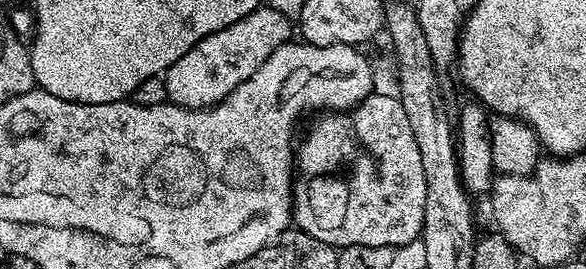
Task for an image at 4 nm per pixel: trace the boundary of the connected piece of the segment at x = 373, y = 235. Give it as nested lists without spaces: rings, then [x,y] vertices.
[[[371,92],[351,110],[326,112],[314,122],[296,150],[296,177],[292,182],[292,222],[308,236],[335,248],[390,246],[397,248],[421,239],[426,185],[420,148],[408,128],[401,97]]]

